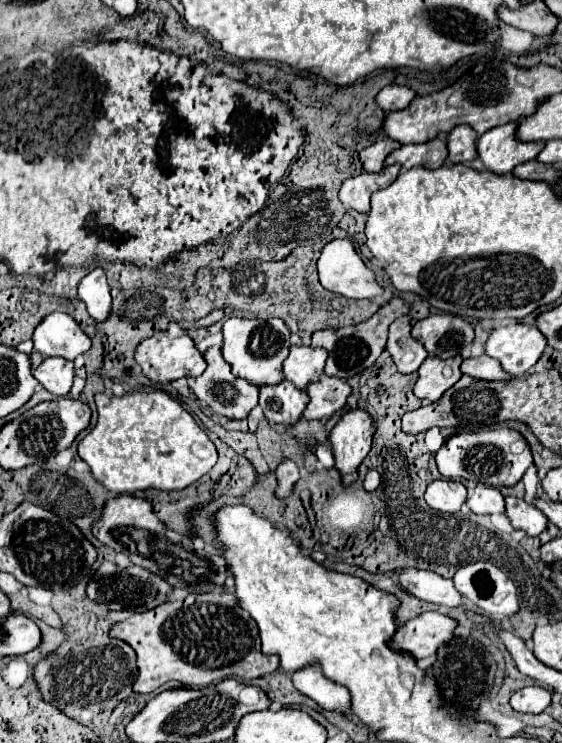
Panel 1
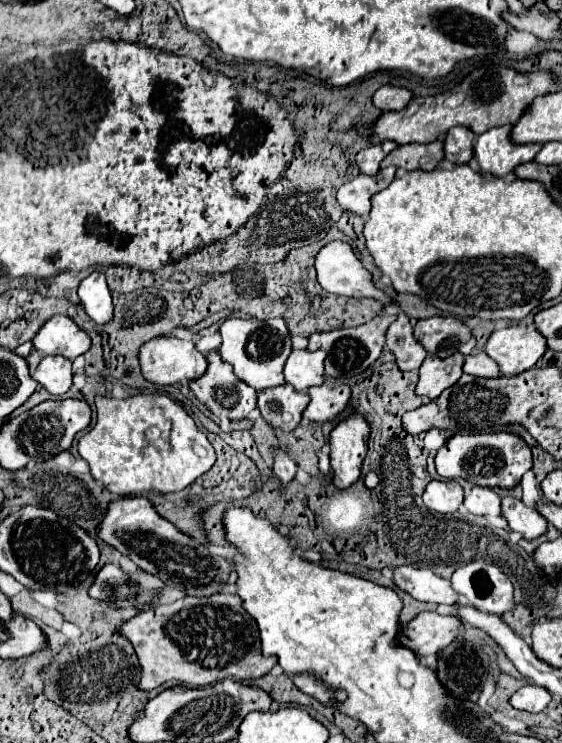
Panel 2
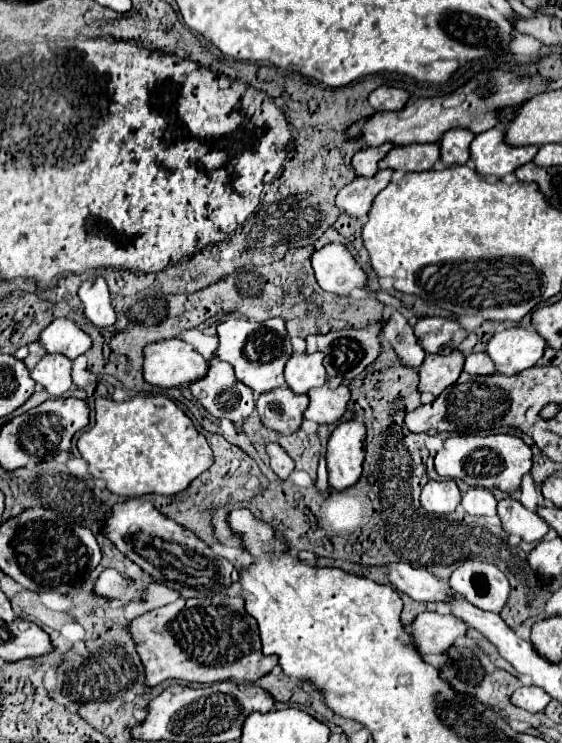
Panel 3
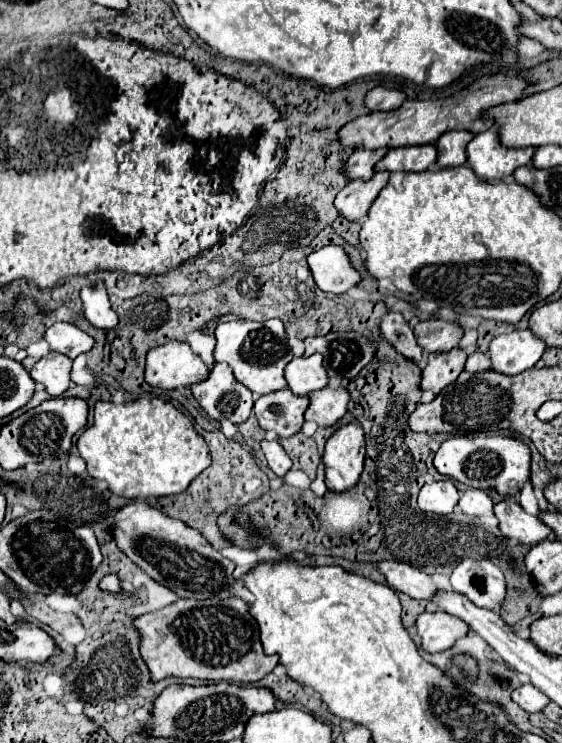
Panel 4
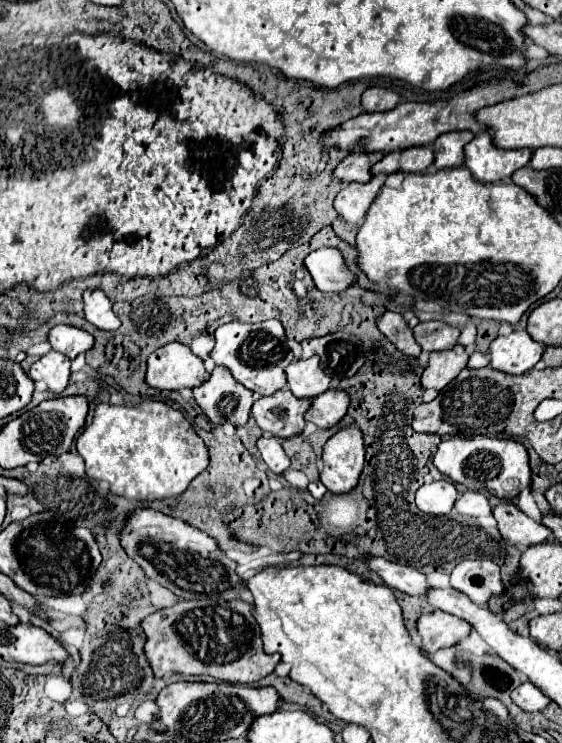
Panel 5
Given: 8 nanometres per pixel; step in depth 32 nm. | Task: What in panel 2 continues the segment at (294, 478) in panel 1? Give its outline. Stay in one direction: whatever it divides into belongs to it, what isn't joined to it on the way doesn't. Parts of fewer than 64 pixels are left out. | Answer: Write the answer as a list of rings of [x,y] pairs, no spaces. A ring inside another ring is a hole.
[[[276,450],[276,460],[274,460],[274,468],[272,470],[274,470],[276,478],[280,480],[282,488],[286,488],[296,478],[298,466],[296,466],[296,462],[288,454],[284,454],[282,450]]]

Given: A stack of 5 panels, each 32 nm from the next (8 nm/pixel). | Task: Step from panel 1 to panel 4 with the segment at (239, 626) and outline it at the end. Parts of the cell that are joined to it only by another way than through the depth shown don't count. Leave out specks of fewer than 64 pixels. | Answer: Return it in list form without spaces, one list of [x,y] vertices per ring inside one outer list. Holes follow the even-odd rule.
[[[178,598],[170,606],[136,618],[134,628],[140,634],[140,654],[148,664],[152,682],[174,676],[250,684],[270,674],[278,664],[276,654],[264,654],[258,624],[248,614],[248,606],[242,598]]]

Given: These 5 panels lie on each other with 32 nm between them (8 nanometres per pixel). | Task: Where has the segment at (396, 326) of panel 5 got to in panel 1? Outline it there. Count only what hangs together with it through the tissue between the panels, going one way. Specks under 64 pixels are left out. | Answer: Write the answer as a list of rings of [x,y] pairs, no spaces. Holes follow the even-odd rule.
[[[408,316],[396,318],[388,328],[386,350],[402,374],[416,372],[420,364],[424,362],[424,358],[428,356],[426,348],[410,336],[410,328],[412,326],[410,326]]]

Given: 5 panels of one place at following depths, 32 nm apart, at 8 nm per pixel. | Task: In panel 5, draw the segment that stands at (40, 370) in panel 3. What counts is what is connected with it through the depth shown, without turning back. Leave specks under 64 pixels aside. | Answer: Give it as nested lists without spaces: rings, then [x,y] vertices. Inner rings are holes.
[[[50,350],[46,356],[34,362],[34,366],[30,368],[30,378],[34,382],[46,382],[52,394],[60,394],[70,382],[70,358]]]

